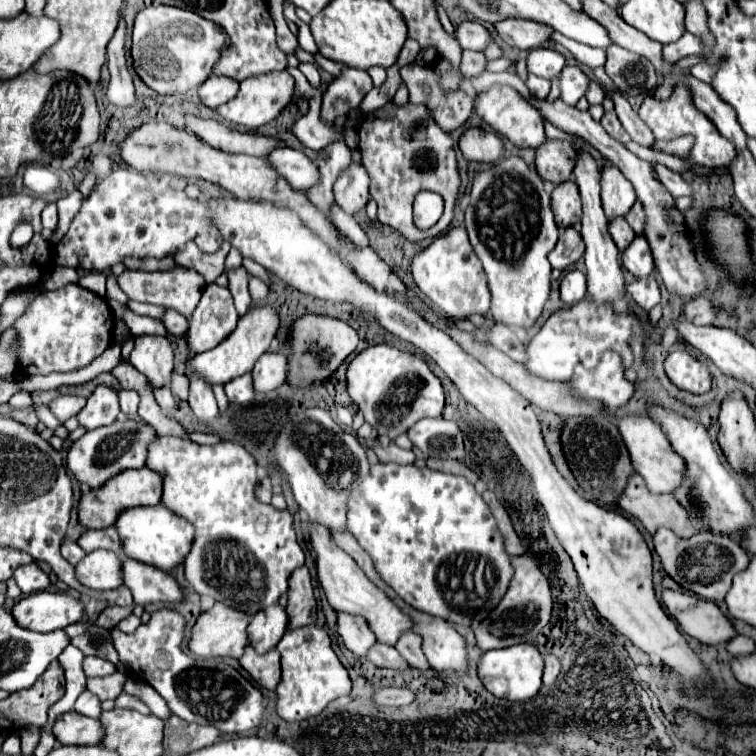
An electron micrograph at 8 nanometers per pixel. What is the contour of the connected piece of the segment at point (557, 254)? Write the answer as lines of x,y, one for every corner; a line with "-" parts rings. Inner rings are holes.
566,227
558,237
556,247
548,255
548,261
554,269
566,269
574,261
578,261
582,253
584,253
584,243
580,233
574,227

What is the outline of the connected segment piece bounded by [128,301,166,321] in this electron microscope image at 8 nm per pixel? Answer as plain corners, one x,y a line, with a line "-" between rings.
128,301
128,307
134,311
134,313
142,313
142,315
148,315
148,317
152,317
152,319
158,319
158,321
162,321
162,317
164,317
164,307
160,307
160,305
148,305
148,303
138,303
138,301

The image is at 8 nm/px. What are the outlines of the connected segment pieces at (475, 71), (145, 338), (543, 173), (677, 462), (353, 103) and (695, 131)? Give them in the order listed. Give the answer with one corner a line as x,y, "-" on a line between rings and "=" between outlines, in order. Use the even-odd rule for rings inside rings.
464,49
462,63
460,63
460,71
464,73
464,77
468,77
468,79
478,77
484,71
484,65
486,65
486,57
482,53
=
142,335
130,353
132,365
148,379
152,389
170,387
172,381
172,347
166,337
=
546,139
536,149
536,169
540,177
562,183
572,177
578,157
578,147
572,139
=
634,413
634,415
626,415
624,419
618,421
618,431
624,439
624,445
628,447
632,467
634,467
636,473
640,473
644,477
648,491
652,491
652,493
672,493
682,481
684,461
674,453
666,435
662,433
662,429
646,413
=
344,67
342,75
336,77
324,93
322,109
320,109
324,123
332,125
336,117
346,115
350,109
358,107
370,89
372,89
372,81
366,71
=
682,85
676,87
668,99
646,97
642,101
640,109
638,109
638,115
650,127
650,131
654,133
654,139
672,141
672,139
678,139
682,135
692,135
694,137
694,147
692,147
690,155
684,159
692,165
700,165
700,167
706,167
706,169
718,169
718,167
728,167
730,161
736,157
734,145
718,133
718,129
714,127
714,123
706,115
696,111
688,91
684,91

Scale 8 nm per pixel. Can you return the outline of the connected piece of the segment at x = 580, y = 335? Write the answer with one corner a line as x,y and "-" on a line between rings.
584,299
572,307
560,309
550,315
544,327
526,345
528,361
524,363
524,367
528,373
542,377
546,381
566,381
574,373
576,365
596,367
596,363
600,361
600,353
606,349
614,349
616,353
620,353
624,369
628,369
632,365
628,339
634,323
636,319
632,315
616,315
612,307
608,305
598,307
596,303

